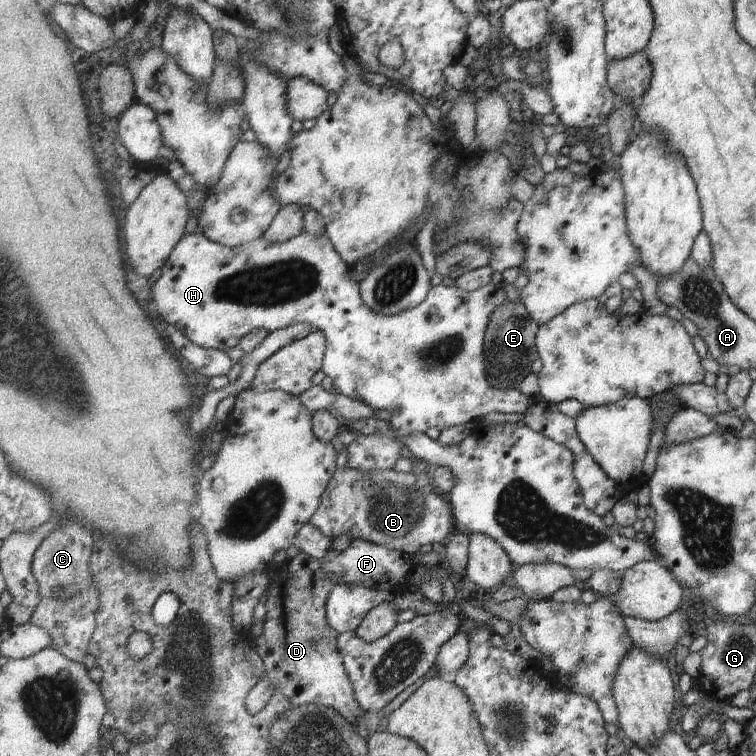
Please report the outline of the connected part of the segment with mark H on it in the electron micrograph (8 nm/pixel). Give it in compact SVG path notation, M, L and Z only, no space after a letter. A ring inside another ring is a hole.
M198 225L196 231L191 234L186 234L182 238L182 242L175 247L172 252L169 262L162 268L159 282L155 284L155 302L163 314L163 318L169 322L169 324L175 325L191 342L194 342L197 346L206 349L219 349L223 352L229 352L231 348L237 347L242 342L243 338L250 334L250 332L258 331L259 329L267 329L269 332L296 325L297 323L309 322L314 324L317 331L323 332L326 336L326 348L324 359L324 365L322 370L326 376L330 376L334 380L335 386L340 390L343 395L353 397L360 400L362 403L368 404L372 409L385 410L391 412L393 416L389 420L389 423L393 425L396 430L394 436L390 435L364 435L355 438L351 444L347 446L347 464L353 468L372 473L373 471L384 471L385 469L392 469L397 462L397 458L401 456L399 450L401 450L402 443L400 438L408 435L412 432L427 432L429 428L437 428L440 432L447 430L447 428L458 427L471 420L478 420L483 418L485 414L491 414L491 412L502 412L503 414L525 414L529 407L534 403L530 400L519 387L509 389L499 389L494 387L488 380L488 372L485 362L485 339L487 336L487 329L491 320L491 315L497 308L499 308L505 301L507 301L507 294L503 290L503 286L497 288L493 284L484 286L476 291L466 291L461 287L442 286L438 285L431 289L427 300L417 306L417 308L402 312L395 316L385 316L376 312L373 312L363 300L360 284L355 282L348 273L350 269L349 264L338 253L338 250L331 242L330 236L325 232L321 236L315 236L313 233L303 231L299 233L295 238L286 240L282 243L273 243L265 237L258 238L253 242L244 244L240 247L228 247L214 240L210 237L206 237L204 232Z

